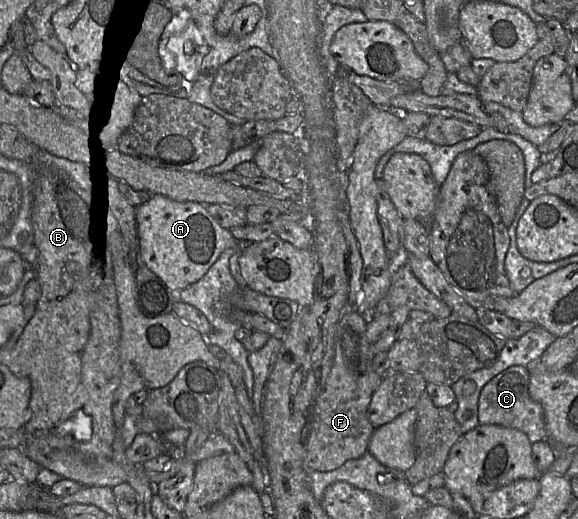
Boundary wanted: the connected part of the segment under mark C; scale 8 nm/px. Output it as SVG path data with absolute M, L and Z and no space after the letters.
M511 366L491 379L482 388L479 396L479 424L517 429L525 433L531 443L546 441L544 411L541 404L529 395L529 381L529 367L526 366Z

